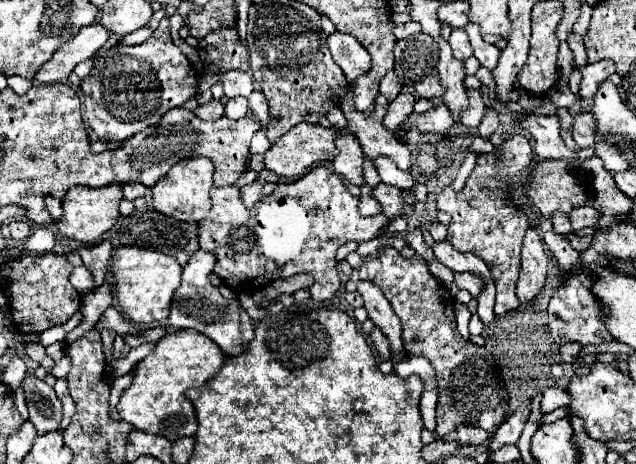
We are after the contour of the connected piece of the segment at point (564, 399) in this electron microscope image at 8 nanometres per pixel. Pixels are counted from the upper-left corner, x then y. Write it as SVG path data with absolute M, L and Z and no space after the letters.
M548 388L542 392L542 404L540 404L540 410L544 414L560 408L560 406L568 406L570 404L570 394L562 388Z

